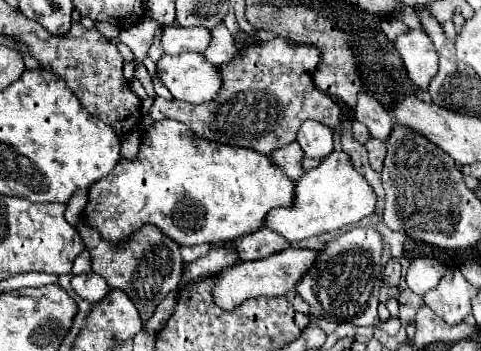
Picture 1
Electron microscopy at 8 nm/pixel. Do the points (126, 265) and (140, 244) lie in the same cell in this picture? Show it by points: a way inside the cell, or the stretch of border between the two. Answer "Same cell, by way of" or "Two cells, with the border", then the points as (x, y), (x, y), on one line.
Same cell, by way of (128, 251)

